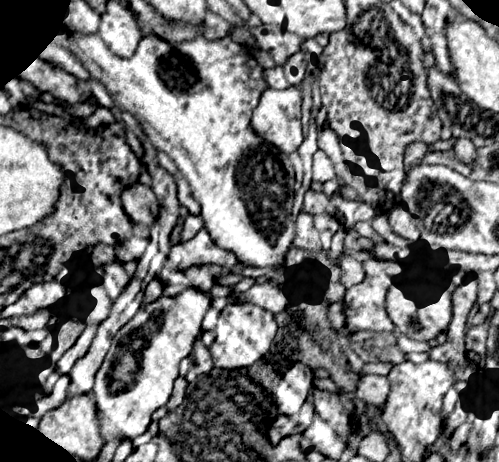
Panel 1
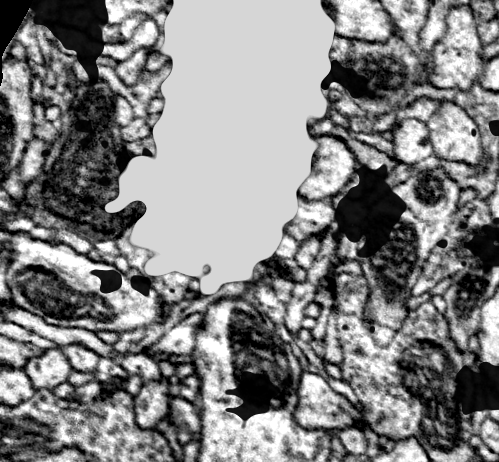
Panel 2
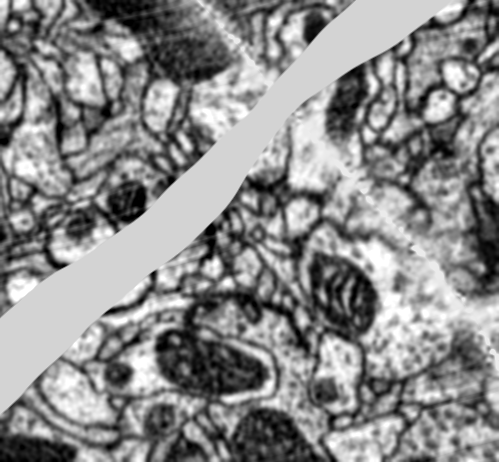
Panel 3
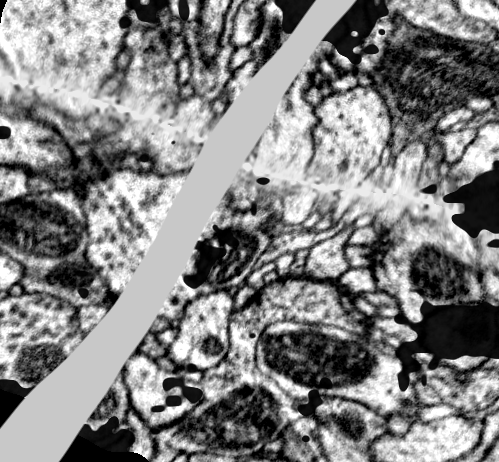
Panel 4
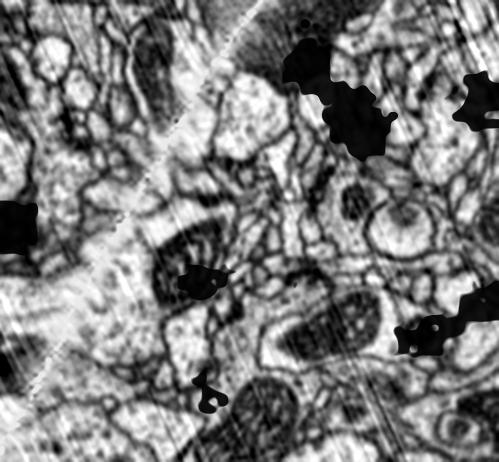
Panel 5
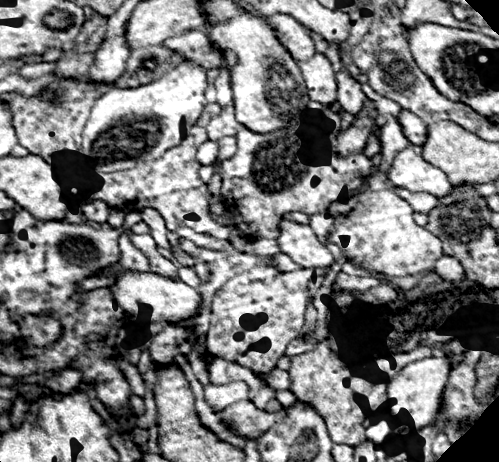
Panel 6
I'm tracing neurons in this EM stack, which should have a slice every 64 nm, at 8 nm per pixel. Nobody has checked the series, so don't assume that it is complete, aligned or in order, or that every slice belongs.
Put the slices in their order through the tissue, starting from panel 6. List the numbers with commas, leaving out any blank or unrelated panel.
6, 4, 3, 5, 2, 1

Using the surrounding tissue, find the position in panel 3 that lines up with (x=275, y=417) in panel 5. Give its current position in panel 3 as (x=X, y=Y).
(x=260, y=446)

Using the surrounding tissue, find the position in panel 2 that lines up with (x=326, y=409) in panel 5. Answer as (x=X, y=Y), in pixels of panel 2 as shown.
(x=457, y=313)

